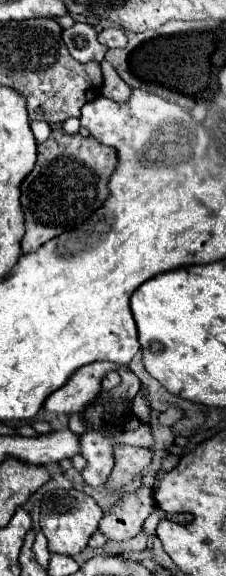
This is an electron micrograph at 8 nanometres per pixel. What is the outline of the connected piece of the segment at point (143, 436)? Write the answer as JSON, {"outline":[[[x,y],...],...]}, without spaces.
{"outline":[[[140,424],[134,432],[114,428],[84,432],[80,436],[82,456],[88,460],[88,466],[82,470],[84,482],[94,488],[105,483],[105,476],[114,468],[114,446],[117,444],[150,448],[153,443],[148,424]]]}

